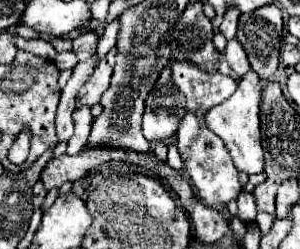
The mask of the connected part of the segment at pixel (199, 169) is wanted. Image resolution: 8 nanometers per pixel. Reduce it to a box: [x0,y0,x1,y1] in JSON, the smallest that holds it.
[173,63,241,205]

